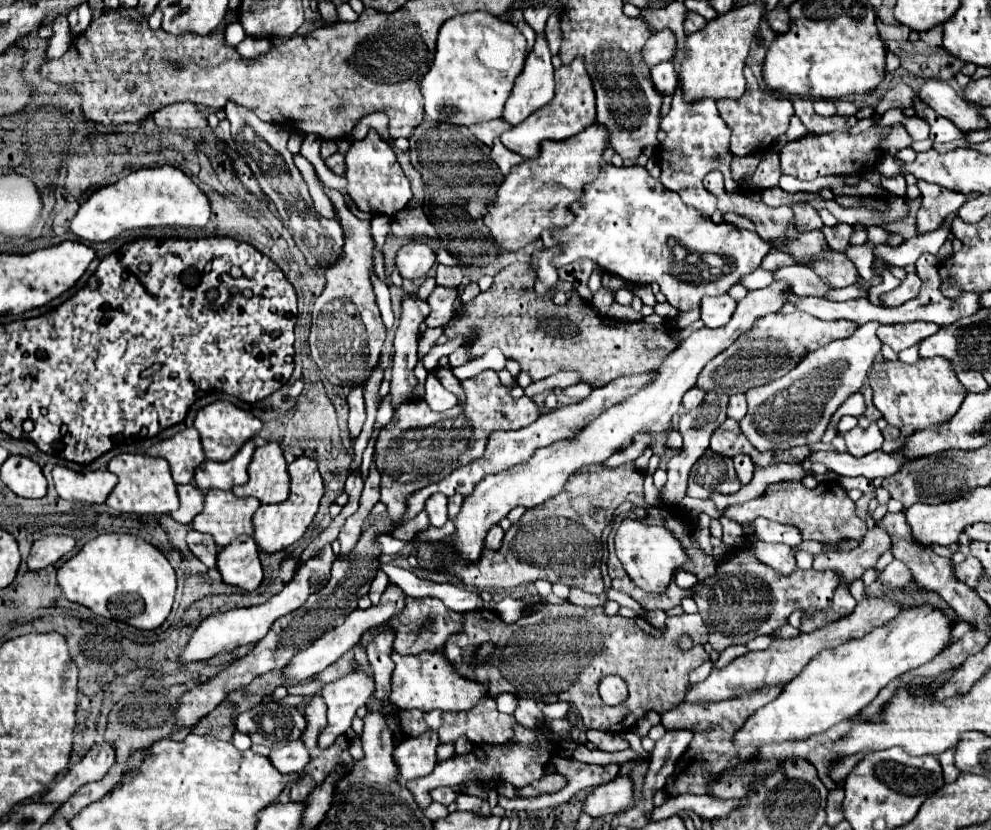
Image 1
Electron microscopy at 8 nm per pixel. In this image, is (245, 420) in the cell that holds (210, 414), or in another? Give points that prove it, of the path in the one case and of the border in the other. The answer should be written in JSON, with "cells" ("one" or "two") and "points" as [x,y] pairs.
{"cells":"one","points":[[212,416]]}

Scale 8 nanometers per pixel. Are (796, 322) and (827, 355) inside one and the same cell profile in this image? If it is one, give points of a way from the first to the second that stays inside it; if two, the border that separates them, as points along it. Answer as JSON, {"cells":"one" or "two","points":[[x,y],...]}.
{"cells":"two","points":[[750,389],[766,385],[775,379],[785,376],[805,358],[805,355],[820,349],[831,341],[850,337],[857,330],[858,326]]}

